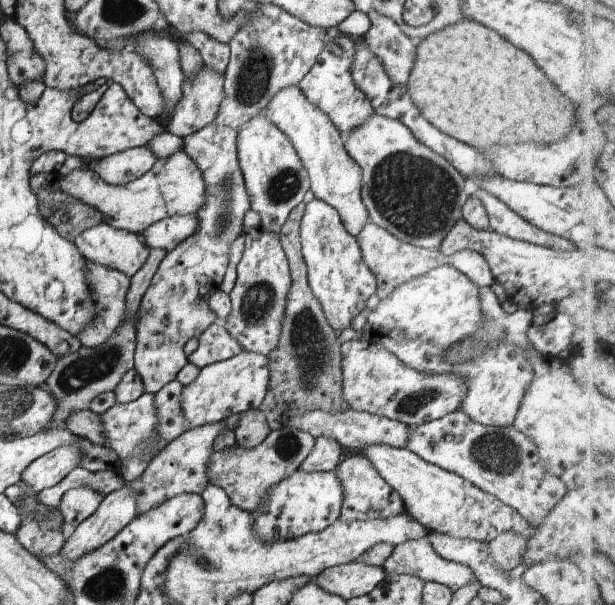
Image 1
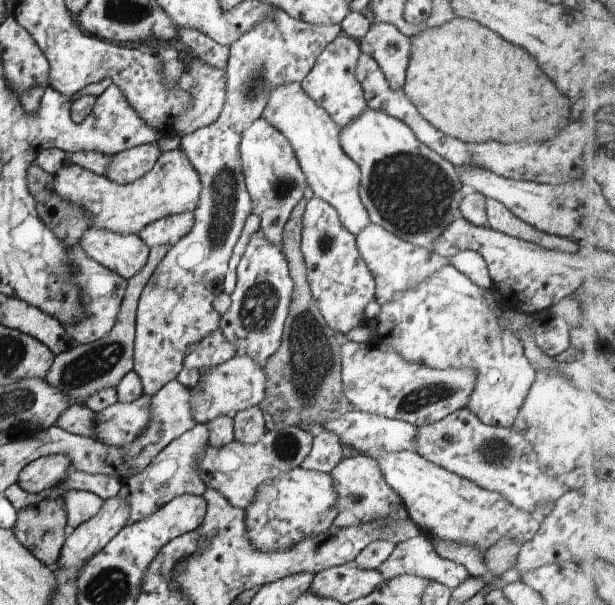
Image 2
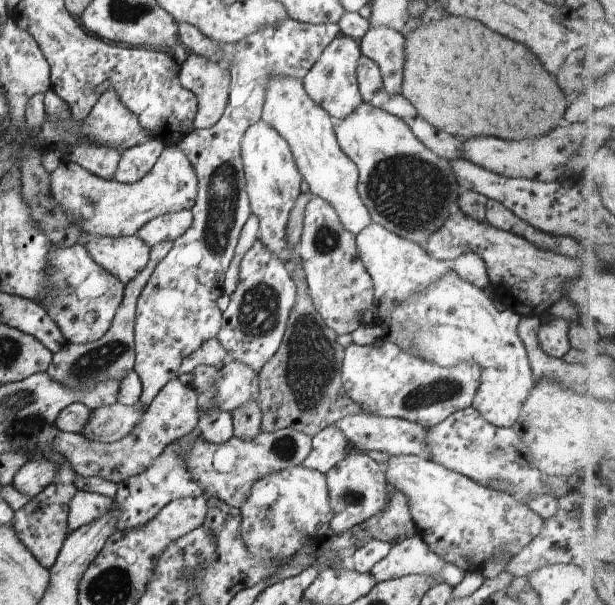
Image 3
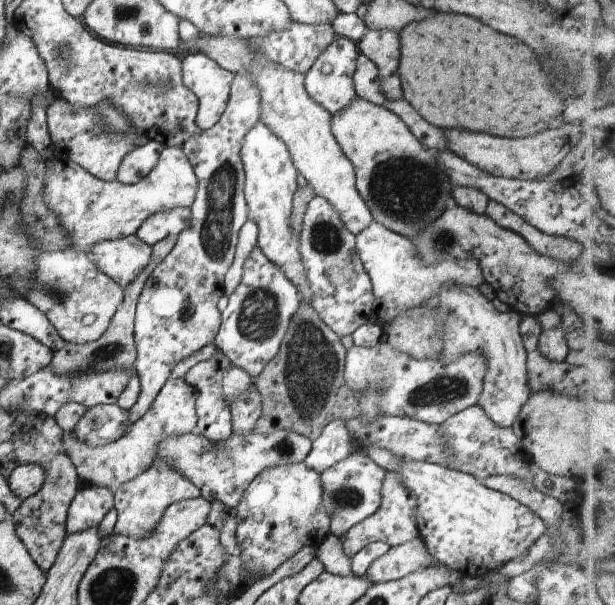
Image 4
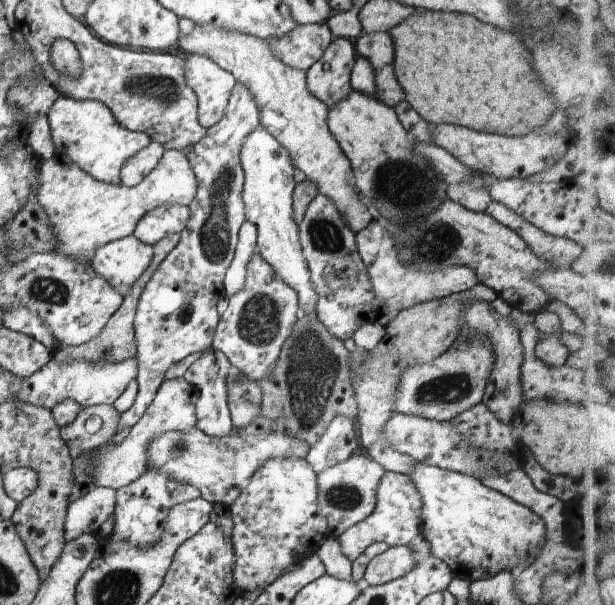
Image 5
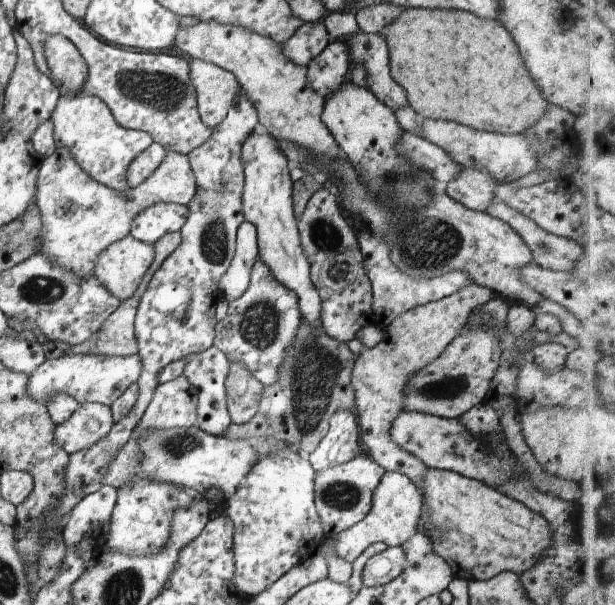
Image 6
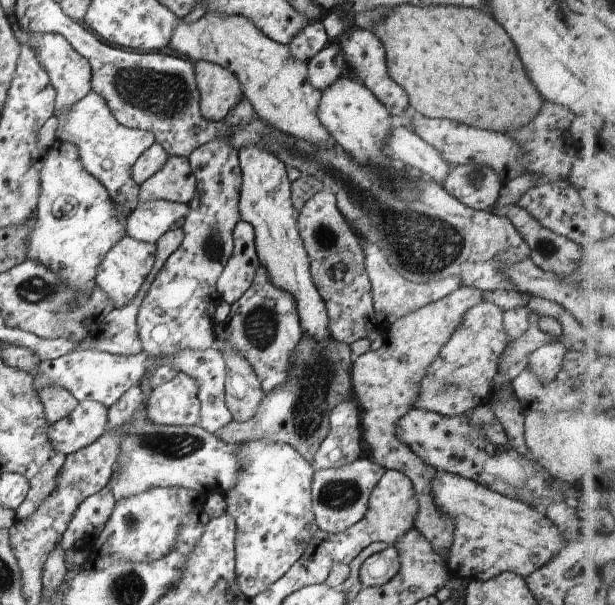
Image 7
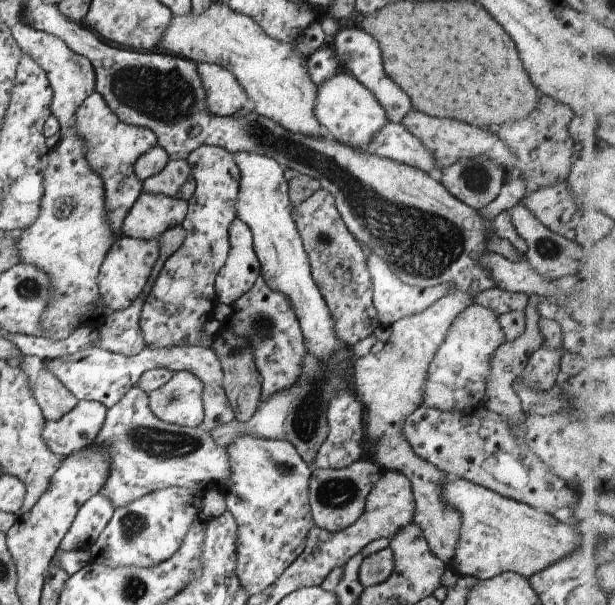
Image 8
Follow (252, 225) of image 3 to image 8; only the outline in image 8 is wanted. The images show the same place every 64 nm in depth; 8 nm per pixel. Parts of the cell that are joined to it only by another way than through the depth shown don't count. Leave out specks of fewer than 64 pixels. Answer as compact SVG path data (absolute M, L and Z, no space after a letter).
M236 217L229 226L230 250L225 265L215 278L218 302L233 307L261 276L261 266L253 249L253 234L250 227Z

